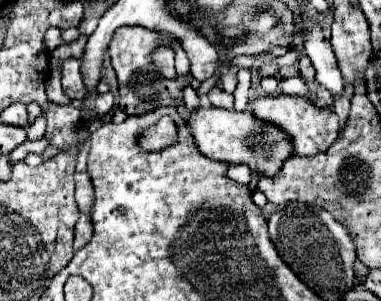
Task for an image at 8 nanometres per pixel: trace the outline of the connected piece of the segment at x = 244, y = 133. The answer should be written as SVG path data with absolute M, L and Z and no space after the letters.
M199 108L189 118L189 128L195 138L199 152L211 160L225 162L225 164L247 164L251 172L261 176L275 176L281 170L281 164L293 156L293 148L289 148L289 140L285 140L285 132L279 128L267 128L261 132L261 126L249 126L249 112L235 112L235 110L221 110L221 108Z

